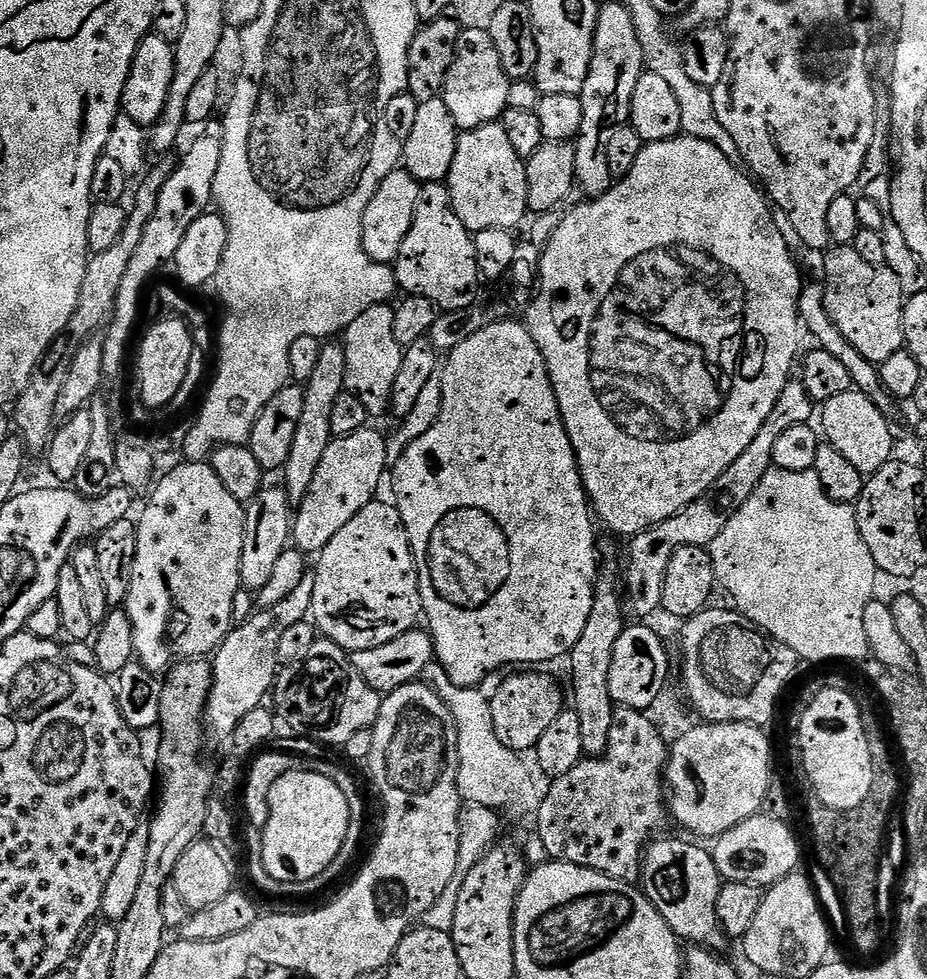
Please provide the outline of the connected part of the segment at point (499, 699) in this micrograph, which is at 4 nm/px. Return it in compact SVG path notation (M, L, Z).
M520 670L517 676L508 676L496 688L496 693L491 693L492 717L494 718L494 734L498 734L498 742L510 750L521 754L531 753L536 743L546 734L547 728L558 718L560 712L566 708L566 692L560 689L560 684L552 676L547 676L544 670Z

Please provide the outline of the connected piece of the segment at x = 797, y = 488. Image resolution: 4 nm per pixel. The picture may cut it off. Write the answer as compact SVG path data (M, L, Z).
M772 467L762 482L758 482L742 510L726 522L726 530L714 538L710 551L716 583L732 595L731 603L740 615L778 642L790 646L801 661L863 661L869 655L864 615L866 606L877 595L878 569L866 542L862 542L855 507L830 499L816 471L795 472Z

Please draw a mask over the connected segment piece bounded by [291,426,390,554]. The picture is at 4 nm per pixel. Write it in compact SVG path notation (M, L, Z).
M369 426L358 430L354 434L338 436L326 446L326 454L322 454L322 462L318 465L318 474L314 476L314 482L310 484L310 490L306 492L306 498L298 505L292 521L291 539L295 547L305 554L319 554L324 547L366 506L371 500L377 499L380 483L385 483L386 473L390 468L390 457L388 455L388 440L380 432L375 432L375 427Z

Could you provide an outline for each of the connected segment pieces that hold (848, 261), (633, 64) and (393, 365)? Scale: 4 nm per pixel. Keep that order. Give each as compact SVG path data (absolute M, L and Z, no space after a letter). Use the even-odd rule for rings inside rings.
M852 246L833 247L824 258L822 283L830 318L838 326L838 330L842 330L850 346L854 346L854 350L862 354L862 358L877 366L884 364L890 354L905 347L906 293L900 284L899 275L895 271L892 273L891 267L866 262L866 258L862 258L862 254L858 254Z
M621 2L599 9L590 70L579 94L582 102L582 126L575 140L575 178L581 193L590 200L604 196L612 188L614 177L610 174L606 147L609 132L624 124L632 105L634 87L645 69L642 48L634 21L627 6Z
M391 303L370 306L370 310L362 310L362 314L358 314L358 318L354 318L342 333L342 347L346 354L344 387L354 394L354 398L361 400L372 418L391 409L394 382L398 379L398 370L402 370L404 349L400 347L398 338L394 338L395 313Z

